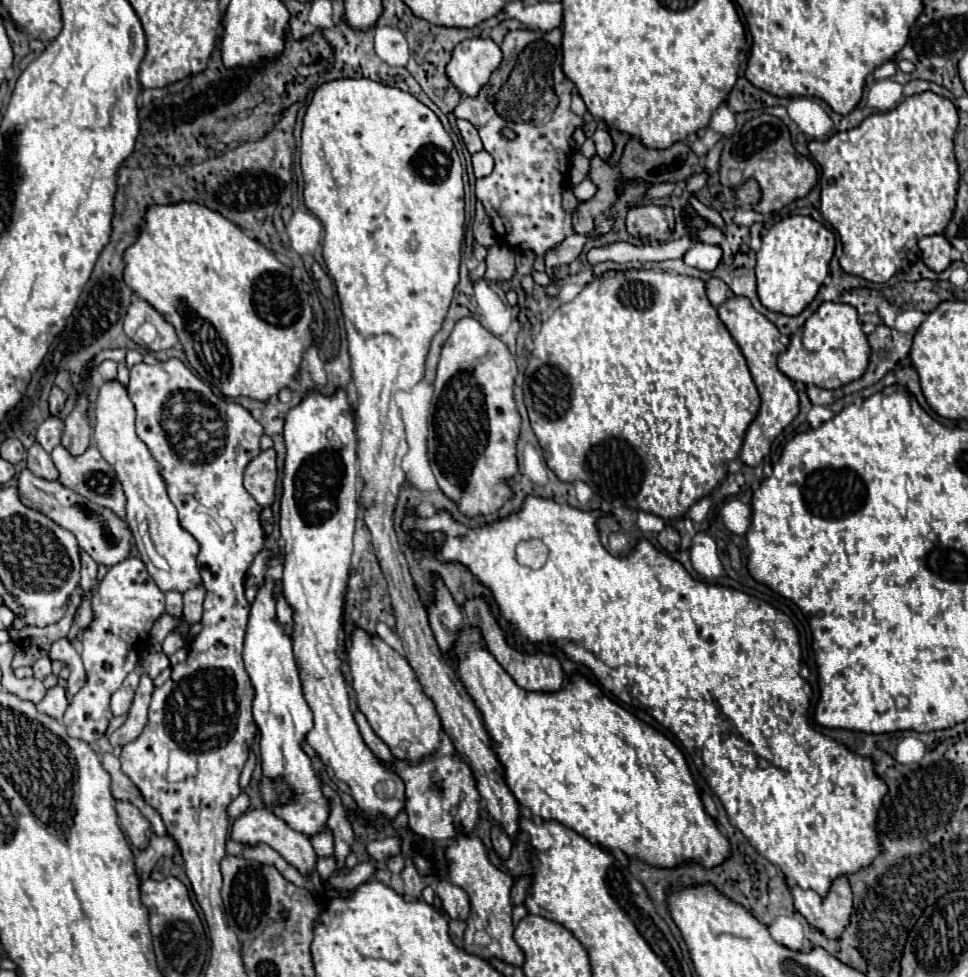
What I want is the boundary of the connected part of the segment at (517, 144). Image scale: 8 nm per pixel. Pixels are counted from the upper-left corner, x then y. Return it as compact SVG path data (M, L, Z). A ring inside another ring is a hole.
M558 29L552 33L510 31L500 45L504 59L490 75L490 81L480 89L478 97L462 95L454 109L458 119L470 121L478 129L484 149L494 157L494 171L488 177L476 179L476 197L482 201L496 235L512 251L534 251L538 257L544 257L566 237L574 235L572 215L562 209L562 193L570 165L568 139L574 129L582 125L582 119L570 113L570 91L574 83L560 67L560 39L562 33ZM538 67L548 67L552 71L552 87L558 97L558 105L548 123L536 123L530 119L534 113L532 103L536 101ZM506 127L516 133L516 139L504 137L502 131Z

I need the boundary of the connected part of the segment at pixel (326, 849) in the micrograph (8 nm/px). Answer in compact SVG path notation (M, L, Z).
M328 829L326 833L320 833L320 835L316 835L316 837L312 839L312 847L314 847L314 851L316 851L316 855L318 855L318 857L322 857L322 859L330 857L330 855L332 855L332 851L334 851L332 831Z

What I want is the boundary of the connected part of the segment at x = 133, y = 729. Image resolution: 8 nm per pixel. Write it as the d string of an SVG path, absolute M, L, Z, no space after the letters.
M142 673L140 675L140 683L138 683L138 689L136 689L136 695L134 695L134 703L130 707L130 713L128 713L128 719L122 727L118 727L112 735L110 735L110 743L116 747L124 747L126 743L134 741L144 725L146 725L146 713L148 713L148 705L150 705L150 699L152 699L152 691L154 691L154 681L148 673Z

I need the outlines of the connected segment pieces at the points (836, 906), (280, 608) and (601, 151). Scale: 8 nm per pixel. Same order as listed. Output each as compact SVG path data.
M836 877L824 899L814 891L804 891L796 885L790 887L790 893L796 911L800 911L812 927L820 929L830 939L840 937L852 911L852 889L846 877Z
M278 595L278 601L276 601L276 615L281 624L292 622L292 609L290 609L290 605L286 605L286 597L282 597L282 595Z
M596 129L596 133L594 133L592 139L594 139L594 145L596 145L596 153L598 153L602 159L608 159L610 153L612 153L612 149L614 149L608 131L604 131L604 129Z

